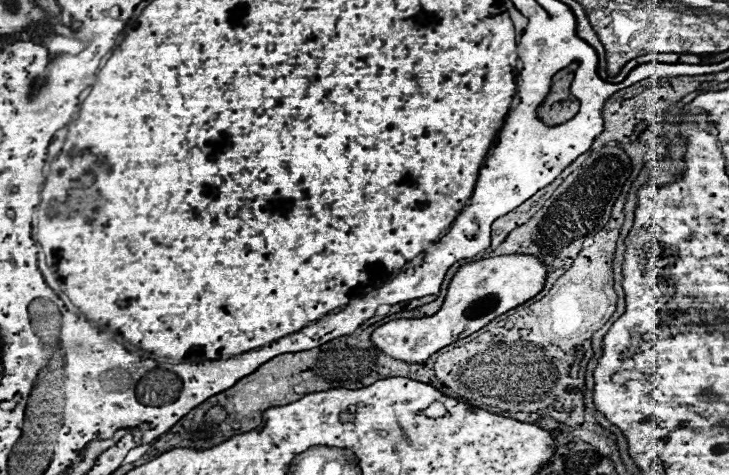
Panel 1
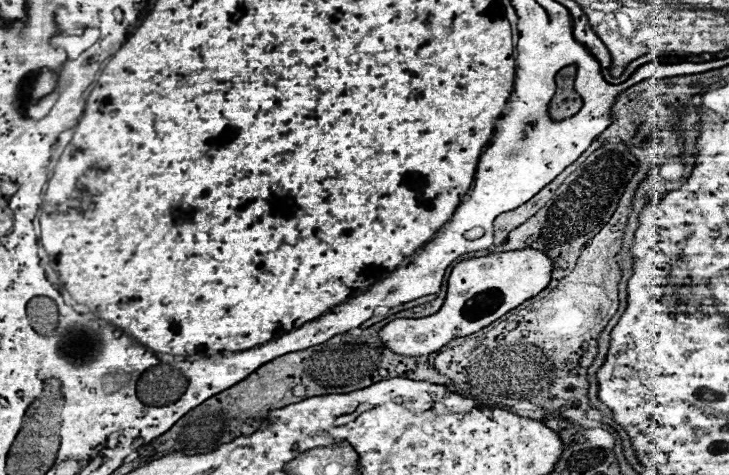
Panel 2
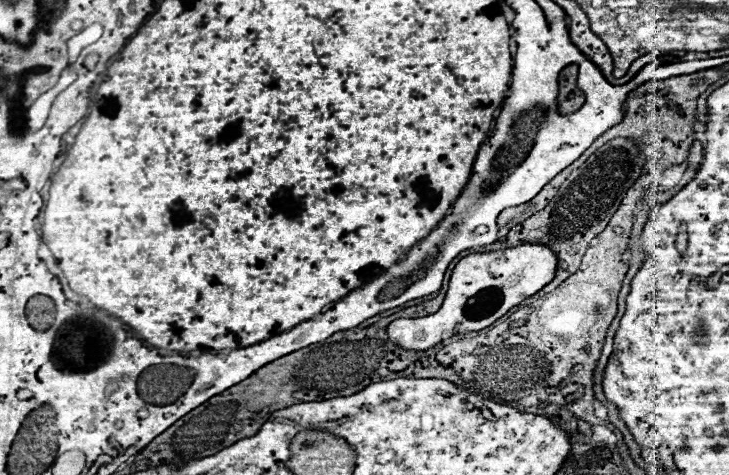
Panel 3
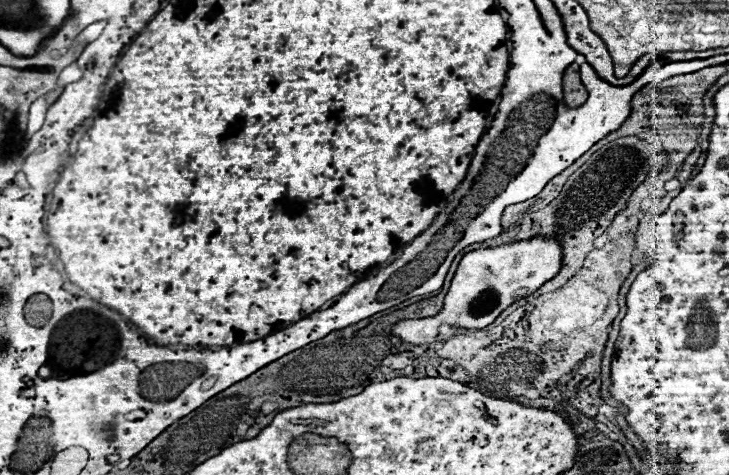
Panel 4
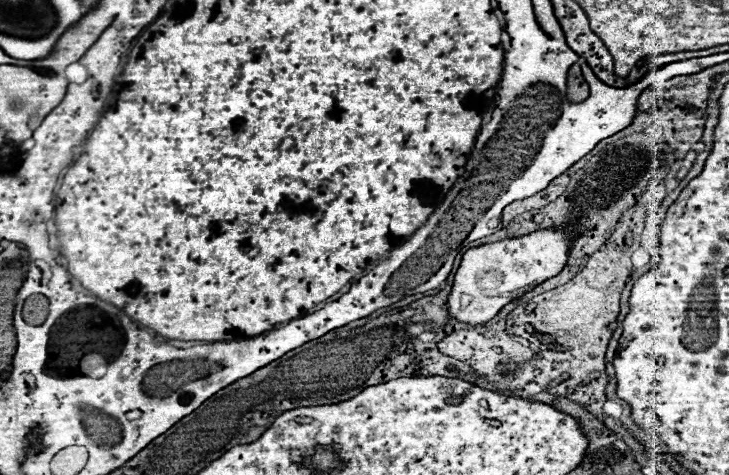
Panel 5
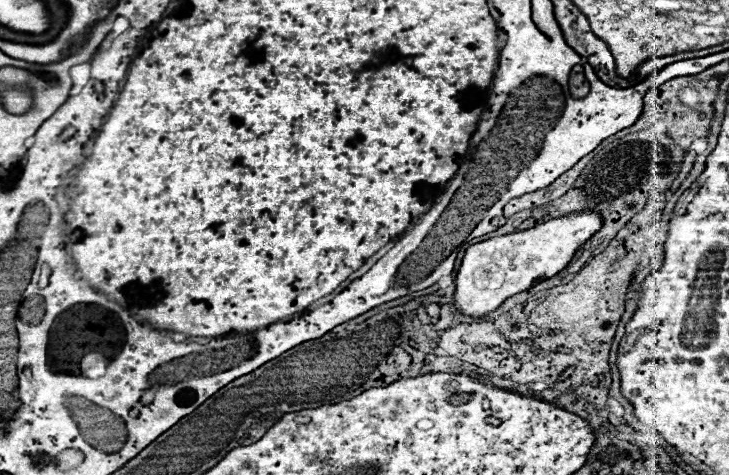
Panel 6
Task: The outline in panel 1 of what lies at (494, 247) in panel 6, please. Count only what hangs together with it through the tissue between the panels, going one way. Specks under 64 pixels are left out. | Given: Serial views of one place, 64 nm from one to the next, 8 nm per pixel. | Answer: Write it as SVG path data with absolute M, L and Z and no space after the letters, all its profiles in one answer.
M508 254L468 262L456 270L448 286L446 300L434 316L424 316L420 320L418 318L392 320L374 330L372 342L378 350L390 354L392 358L406 362L426 360L432 356L432 352L438 352L444 346L478 332L494 318L534 298L544 288L546 274L548 274L546 264L538 256L528 254Z

